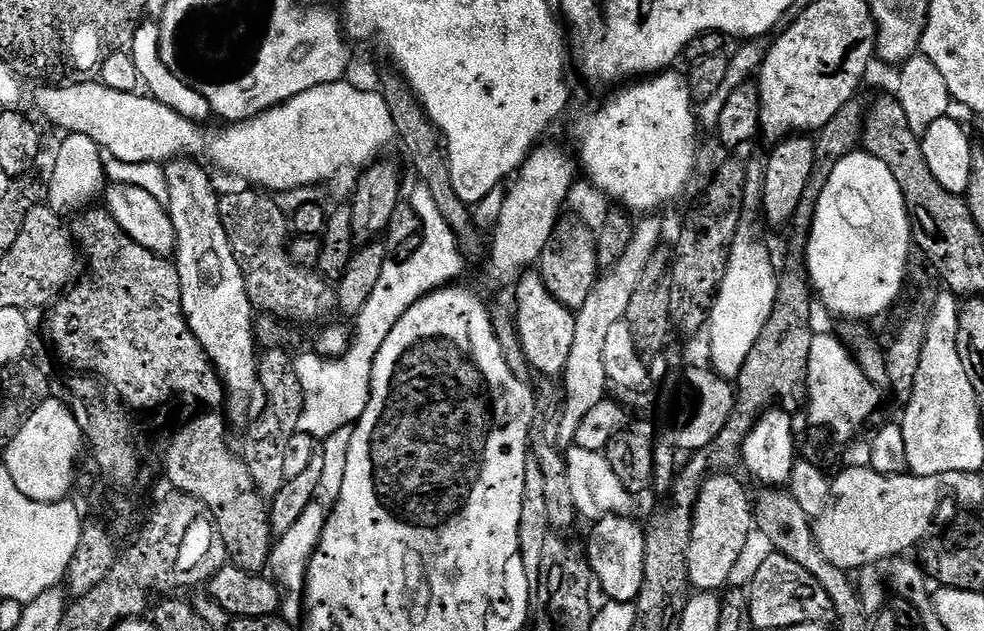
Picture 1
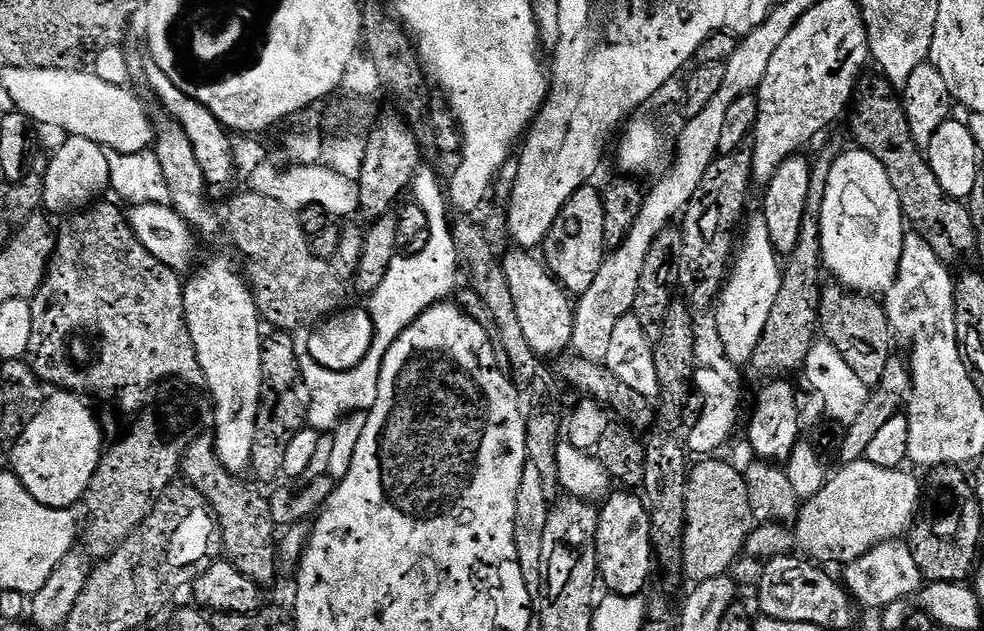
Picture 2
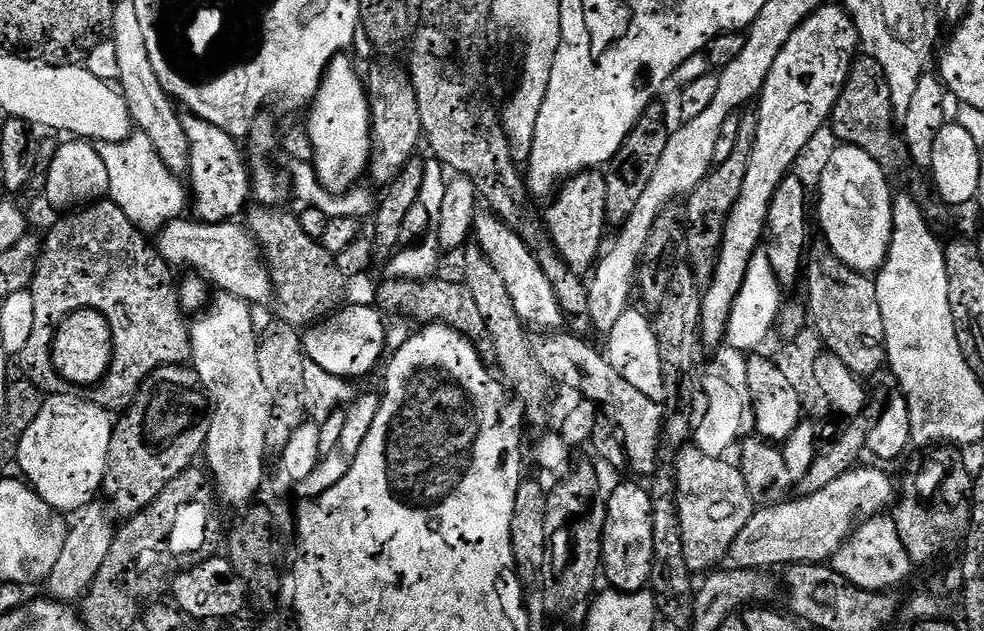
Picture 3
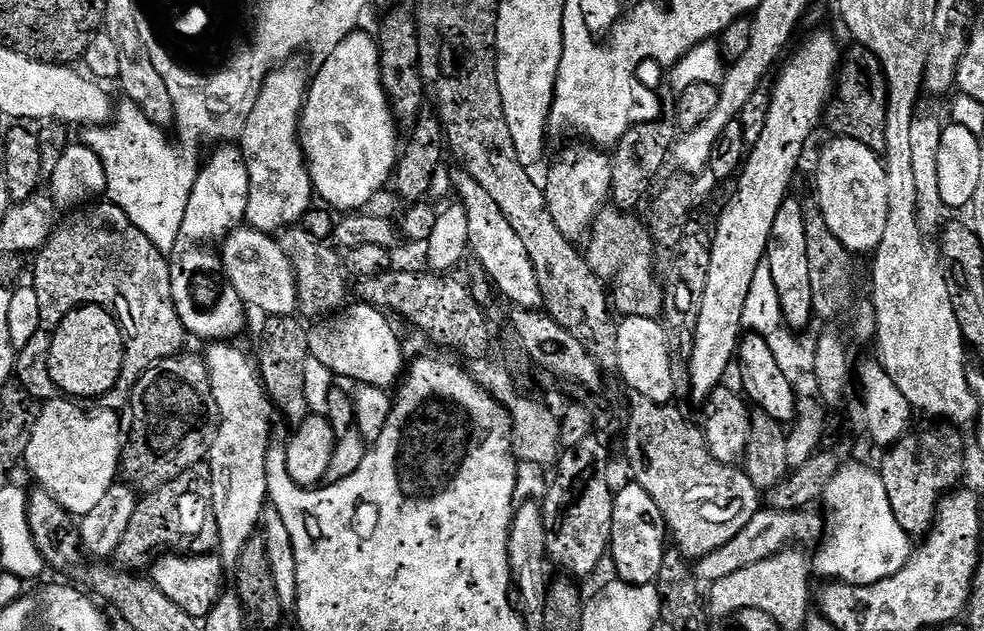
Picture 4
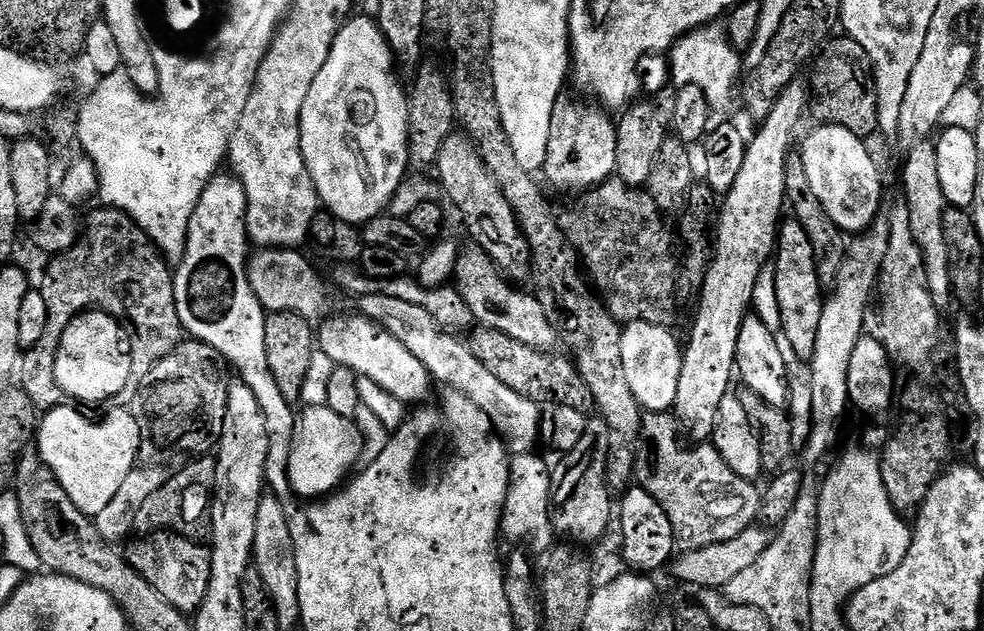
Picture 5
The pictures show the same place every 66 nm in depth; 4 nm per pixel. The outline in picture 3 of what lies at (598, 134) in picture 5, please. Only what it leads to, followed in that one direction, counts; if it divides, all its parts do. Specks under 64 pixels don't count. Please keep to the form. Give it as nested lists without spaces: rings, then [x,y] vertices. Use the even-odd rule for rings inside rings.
[[[589,170],[572,177],[555,193],[551,201],[552,209],[548,212],[546,230],[552,243],[556,245],[556,251],[564,257],[573,272],[581,274],[587,273],[597,263],[605,243],[606,179],[600,174],[599,171]]]

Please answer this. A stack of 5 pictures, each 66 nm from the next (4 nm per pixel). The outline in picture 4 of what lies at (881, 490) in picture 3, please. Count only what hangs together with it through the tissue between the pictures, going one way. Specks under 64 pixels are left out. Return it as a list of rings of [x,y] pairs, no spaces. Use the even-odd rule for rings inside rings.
[[[761,510],[756,512],[754,518],[750,518],[750,522],[746,522],[746,526],[742,526],[742,530],[734,534],[730,542],[726,542],[726,546],[718,546],[718,550],[695,561],[694,575],[697,581],[711,586],[717,584],[722,578],[730,578],[730,574],[738,574],[738,570],[746,570],[746,566],[754,566],[754,562],[762,562],[776,552],[785,551],[789,546],[804,546],[800,544],[812,543],[815,545],[825,535],[826,520],[823,515],[820,517],[818,513],[812,511],[816,510],[794,512]]]

